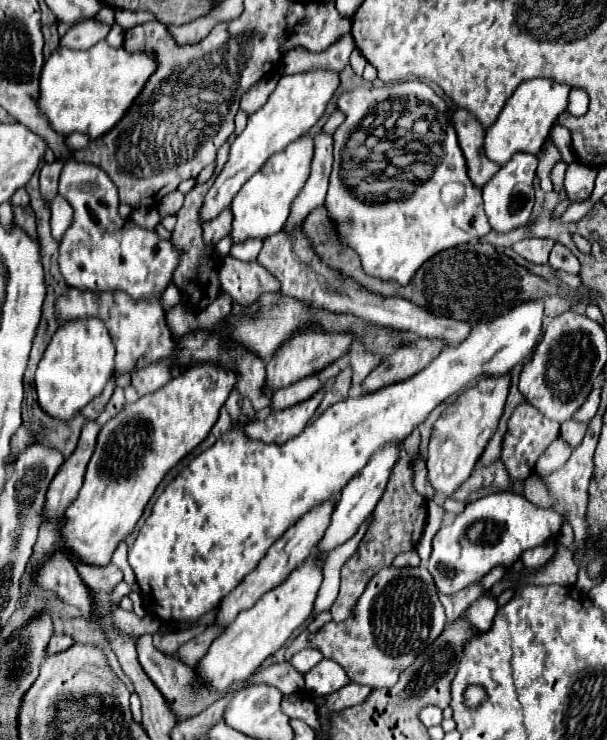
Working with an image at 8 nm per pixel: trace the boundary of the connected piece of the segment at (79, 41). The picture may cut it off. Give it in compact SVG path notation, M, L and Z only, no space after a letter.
M85 20L67 30L67 34L61 38L61 46L71 50L89 50L97 42L105 40L111 30L111 24L97 22L97 20Z

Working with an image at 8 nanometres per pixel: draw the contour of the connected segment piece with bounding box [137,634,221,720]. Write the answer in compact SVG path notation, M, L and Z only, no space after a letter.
M151 634L139 636L139 640L137 640L137 654L139 654L139 664L141 664L141 668L145 670L145 674L149 674L149 678L153 680L153 684L157 684L157 688L159 688L159 690L163 692L163 696L169 700L171 708L173 708L175 714L177 714L177 720L191 718L193 714L201 712L201 710L207 708L211 702L215 702L215 700L221 698L221 696L213 696L211 692L193 692L193 688L189 688L189 684L191 684L193 678L195 678L193 670L191 670L191 668L185 668L185 664L181 664L177 658L159 652L159 650L153 646L153 636L151 636Z

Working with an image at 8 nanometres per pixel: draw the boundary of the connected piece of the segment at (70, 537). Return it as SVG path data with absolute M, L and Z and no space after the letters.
M203 364L201 368L187 368L173 376L173 380L169 380L157 392L141 396L133 404L125 404L117 416L103 424L97 436L95 452L85 472L83 488L77 500L65 510L65 524L61 526L61 548L83 564L107 566L117 546L133 532L145 504L151 500L163 476L205 440L211 426L217 422L219 410L225 404L235 382L237 376L233 376L229 368L209 368L209 364Z

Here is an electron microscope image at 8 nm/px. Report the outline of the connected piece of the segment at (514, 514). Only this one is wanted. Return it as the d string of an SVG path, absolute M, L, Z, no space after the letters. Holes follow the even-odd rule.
M487 494L467 504L451 524L441 526L441 530L435 534L429 572L439 592L453 594L461 588L467 588L473 580L483 578L493 566L503 564L509 568L519 560L523 550L545 544L551 536L555 538L563 524L565 518L561 514L555 510L537 508L521 494ZM477 522L481 522L481 526L477 526Z

